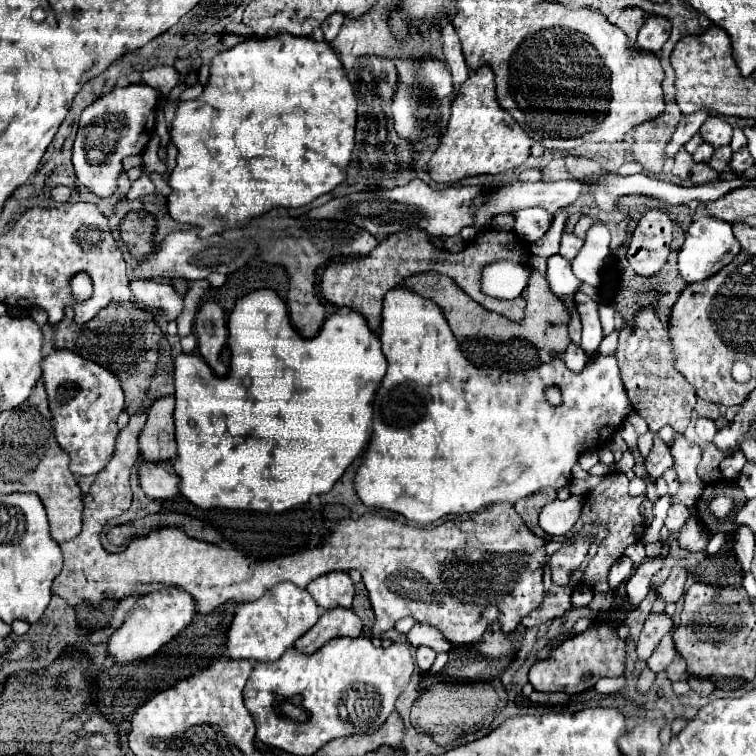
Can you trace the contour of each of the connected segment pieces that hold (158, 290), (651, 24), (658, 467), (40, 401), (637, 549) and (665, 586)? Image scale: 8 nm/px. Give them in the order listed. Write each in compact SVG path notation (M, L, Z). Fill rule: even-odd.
M132 281L130 283L132 297L150 309L154 309L158 315L162 315L166 321L176 319L184 309L184 295L178 293L172 285L162 285L154 281Z
M646 15L644 25L638 31L638 41L636 45L644 51L652 51L658 53L662 49L662 45L668 41L670 37L670 29L672 23L668 17L660 17L660 15Z
M654 435L654 447L650 455L646 457L646 469L656 479L660 477L668 467L672 467L672 455L668 443L664 443L658 435Z
M38 381L36 389L32 391L32 397L28 397L28 403L30 403L32 407L36 407L36 409L38 409L42 415L46 415L48 419L52 419L52 415L50 415L50 409L48 409L46 389L44 389L44 383L42 383L42 381Z
M638 541L638 543L634 543L634 545L630 545L626 551L624 551L624 555L628 555L636 565L640 565L644 559L646 559L646 553L644 553L644 543L642 541Z
M678 559L672 573L670 573L670 577L658 587L658 595L664 601L678 601L684 595L686 579L688 579L688 567L684 565L682 559Z

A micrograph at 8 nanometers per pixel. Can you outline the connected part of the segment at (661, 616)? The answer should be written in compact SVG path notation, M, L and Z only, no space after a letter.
M650 613L648 619L644 621L644 627L640 631L640 637L638 637L638 645L636 645L636 651L638 651L638 657L640 659L648 659L654 651L654 647L658 645L658 641L670 633L674 629L674 619L666 613Z

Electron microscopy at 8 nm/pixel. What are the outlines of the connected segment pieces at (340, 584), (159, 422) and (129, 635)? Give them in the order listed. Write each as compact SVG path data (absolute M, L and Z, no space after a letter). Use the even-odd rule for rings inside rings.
M344 571L324 573L316 577L306 589L314 597L314 601L324 609L350 607L354 599L354 583Z
M162 397L150 407L148 421L140 433L140 453L148 463L176 459L174 397Z
M170 585L160 591L142 595L138 603L130 609L124 625L116 629L116 633L110 637L108 653L116 659L116 663L130 663L134 659L148 657L156 653L164 643L168 643L174 635L178 635L184 627L188 627L194 613L196 613L196 599L182 587Z

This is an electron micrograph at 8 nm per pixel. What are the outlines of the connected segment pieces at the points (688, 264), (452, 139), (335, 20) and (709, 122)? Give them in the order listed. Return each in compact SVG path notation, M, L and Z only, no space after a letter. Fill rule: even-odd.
M698 217L696 221L692 221L692 225L686 231L686 239L684 245L678 251L678 269L680 275L686 283L694 283L694 281L702 281L704 277L710 277L712 273L720 271L720 267L724 267L728 261L732 261L732 257L740 251L740 243L736 241L734 233L732 233L732 225L716 219L716 217Z
M482 65L480 69L472 71L468 79L456 89L448 133L444 133L440 139L440 147L434 151L428 163L428 173L438 183L456 183L470 175L512 171L526 161L534 142L514 121L510 111L502 109L496 99L492 67Z
M334 13L322 23L322 31L324 31L324 39L326 41L332 41L338 35L338 31L342 27L342 21L344 21L344 15L342 13Z
M710 115L704 121L704 125L700 127L700 135L706 143L710 143L714 147L722 147L722 145L730 143L732 127L720 115Z

